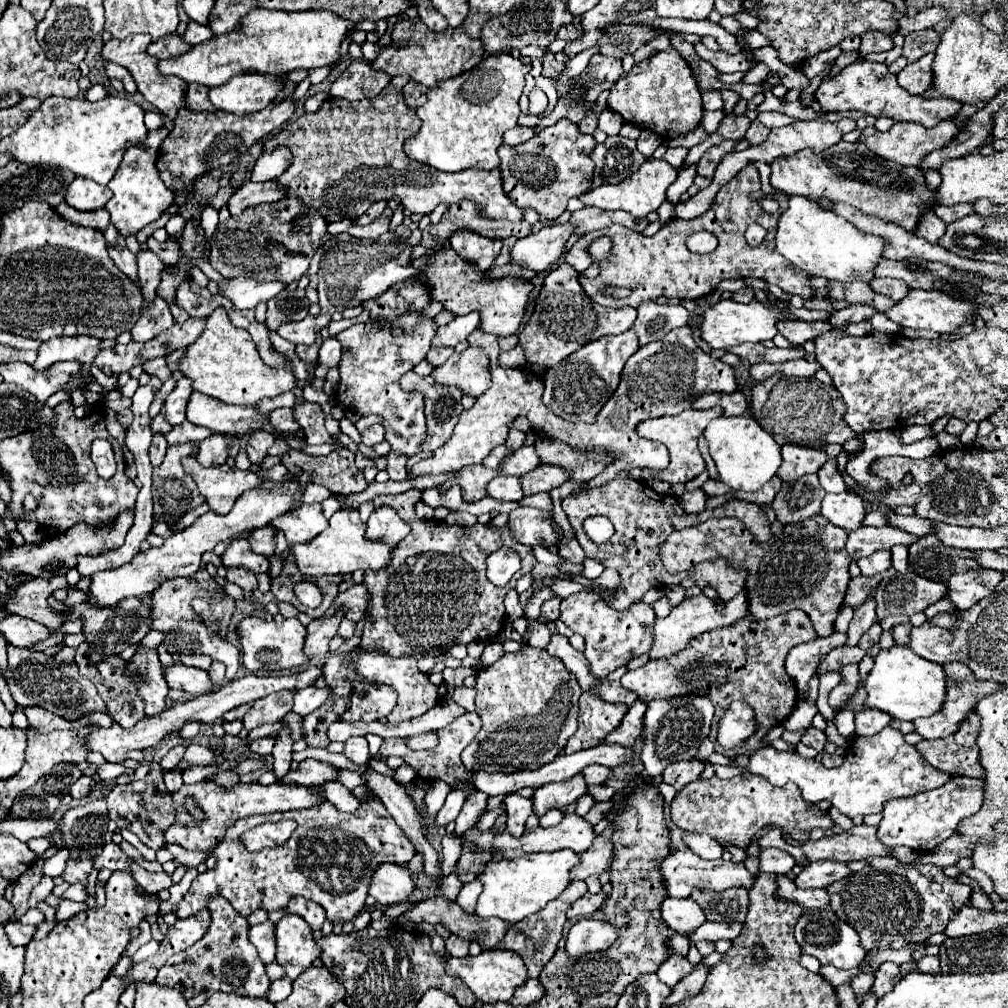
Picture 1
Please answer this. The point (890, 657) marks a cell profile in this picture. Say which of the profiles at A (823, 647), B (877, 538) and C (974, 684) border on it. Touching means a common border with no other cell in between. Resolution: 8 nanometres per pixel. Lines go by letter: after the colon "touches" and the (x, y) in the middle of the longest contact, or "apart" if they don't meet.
A: apart
B: apart
C: touches (945, 697)

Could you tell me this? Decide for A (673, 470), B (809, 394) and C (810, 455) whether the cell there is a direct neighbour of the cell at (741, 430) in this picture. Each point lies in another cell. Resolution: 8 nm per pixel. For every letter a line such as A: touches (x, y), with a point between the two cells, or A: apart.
A: touches (709, 422)
B: touches (764, 429)
C: touches (781, 459)

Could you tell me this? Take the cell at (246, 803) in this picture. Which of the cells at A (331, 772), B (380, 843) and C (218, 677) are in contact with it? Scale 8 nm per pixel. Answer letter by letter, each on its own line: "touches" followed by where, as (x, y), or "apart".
A: touches (301, 784)
B: touches (234, 823)
C: apart

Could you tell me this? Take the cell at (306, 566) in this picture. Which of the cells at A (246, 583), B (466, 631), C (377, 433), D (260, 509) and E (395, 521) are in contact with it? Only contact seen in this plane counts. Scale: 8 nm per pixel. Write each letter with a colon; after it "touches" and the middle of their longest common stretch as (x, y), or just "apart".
A: apart
B: touches (385, 566)
C: apart
D: apart
E: touches (377, 539)

